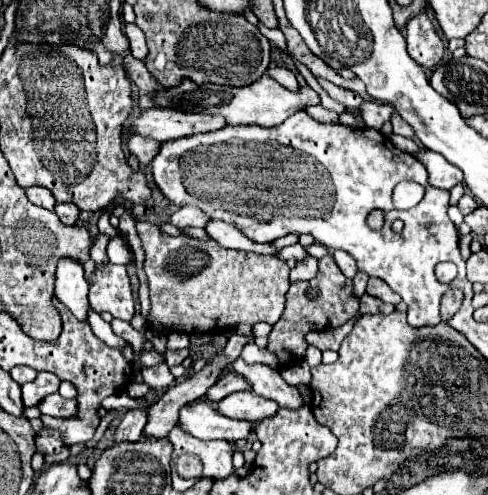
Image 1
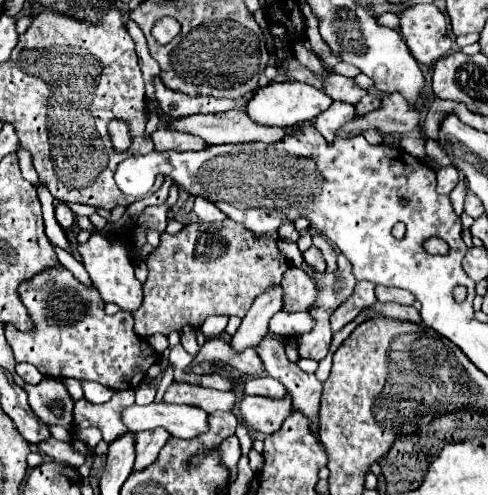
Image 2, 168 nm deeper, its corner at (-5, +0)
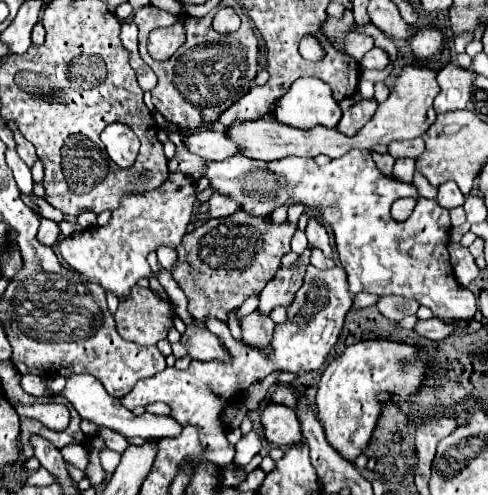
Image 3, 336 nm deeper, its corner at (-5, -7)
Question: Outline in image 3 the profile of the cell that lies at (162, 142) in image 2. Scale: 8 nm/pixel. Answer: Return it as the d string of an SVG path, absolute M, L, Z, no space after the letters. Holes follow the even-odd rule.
M195 130L185 136L185 148L203 160L225 160L239 152L239 148L235 148L235 144L231 144L223 132L211 130Z

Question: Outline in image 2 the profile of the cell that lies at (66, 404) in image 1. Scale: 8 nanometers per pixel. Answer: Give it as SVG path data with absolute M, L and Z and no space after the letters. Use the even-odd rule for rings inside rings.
M133 389L115 393L111 397L111 401L107 401L103 405L95 405L95 403L85 401L85 399L79 399L75 403L75 409L73 409L75 427L79 427L79 429L97 427L103 433L103 441L115 441L117 437L127 433L127 427L123 425L119 415L121 415L123 407L129 407L133 403L135 403Z

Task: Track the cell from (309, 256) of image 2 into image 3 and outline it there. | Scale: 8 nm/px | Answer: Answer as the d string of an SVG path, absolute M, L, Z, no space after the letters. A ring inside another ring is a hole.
M311 248L311 264L315 268L321 268L321 270L327 270L327 268L335 266L335 262L331 258L325 258L323 252L319 252L319 248Z

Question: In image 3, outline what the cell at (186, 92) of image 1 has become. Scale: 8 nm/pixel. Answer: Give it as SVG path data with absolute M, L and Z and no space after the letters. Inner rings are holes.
M299 78L297 82L293 82L289 92L273 104L269 114L273 120L281 124L287 124L291 128L303 128L303 130L315 128L319 124L327 128L335 128L341 118L341 110L331 96L331 88L323 80L317 80L317 78Z

